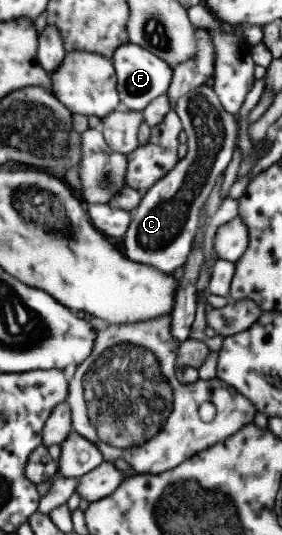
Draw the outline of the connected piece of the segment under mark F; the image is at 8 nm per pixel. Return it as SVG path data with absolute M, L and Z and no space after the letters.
M128 42L114 50L111 62L117 79L120 108L143 111L152 101L152 98L167 91L171 80L172 67L145 49Z

